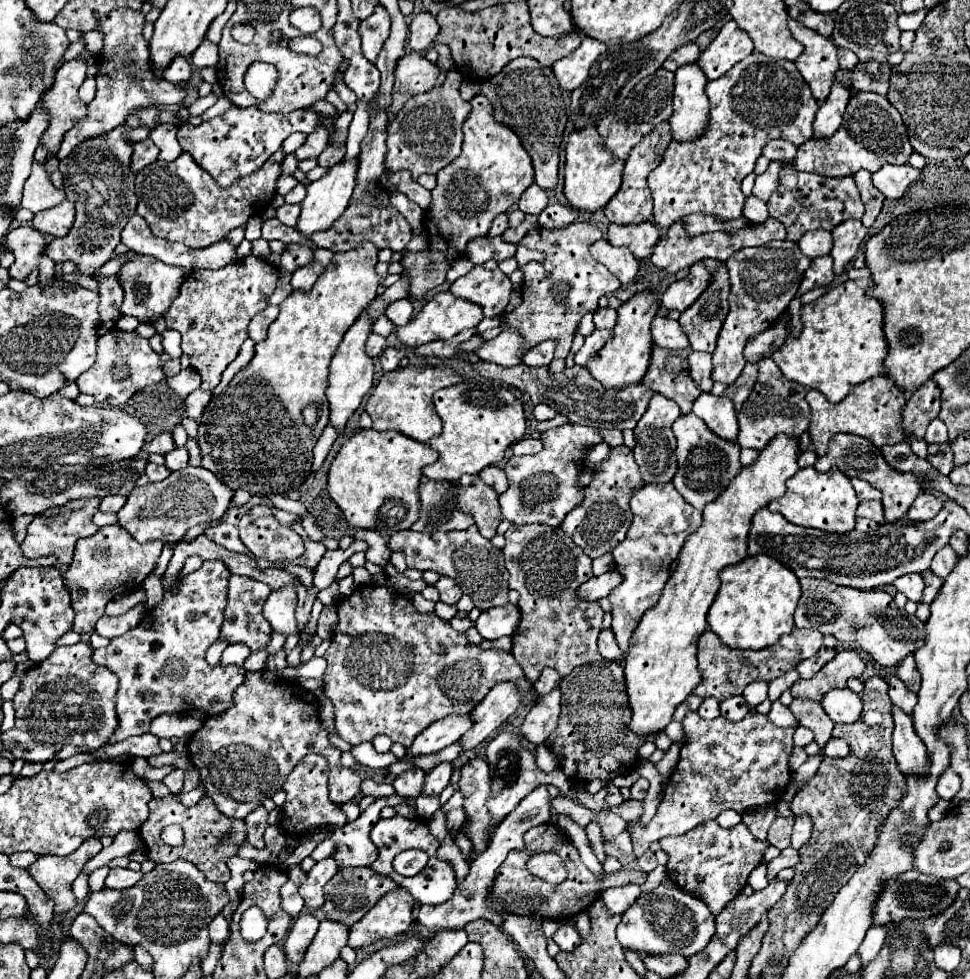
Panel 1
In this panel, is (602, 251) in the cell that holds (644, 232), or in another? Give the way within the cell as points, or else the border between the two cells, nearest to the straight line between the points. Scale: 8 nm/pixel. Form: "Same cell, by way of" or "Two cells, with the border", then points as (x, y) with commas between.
Two cells, with the border (605, 237), (606, 240), (615, 247), (628, 247), (631, 250), (631, 253), (633, 253), (633, 255), (635, 255), (635, 257), (642, 262)

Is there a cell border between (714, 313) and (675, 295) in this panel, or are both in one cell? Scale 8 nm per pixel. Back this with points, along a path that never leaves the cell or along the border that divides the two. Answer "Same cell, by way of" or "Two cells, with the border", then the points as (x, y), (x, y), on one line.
Two cells, with the border (681, 312), (693, 305), (710, 287), (712, 275), (705, 263), (703, 263), (703, 260)

